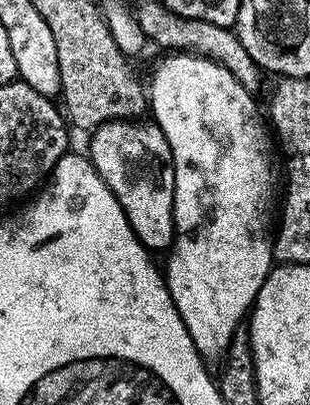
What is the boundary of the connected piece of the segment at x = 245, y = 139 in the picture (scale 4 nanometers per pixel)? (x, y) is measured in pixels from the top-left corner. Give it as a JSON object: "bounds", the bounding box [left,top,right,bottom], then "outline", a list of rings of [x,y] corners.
{"bounds":[148,52,276,360],"outline":[[[181,52],[171,53],[169,56],[163,57],[166,58],[158,67],[154,70],[154,75],[151,76],[150,82],[148,78],[148,110],[152,115],[154,113],[153,121],[157,126],[162,129],[164,136],[168,140],[170,145],[170,151],[172,152],[172,160],[174,161],[174,244],[170,247],[168,251],[168,257],[166,266],[164,262],[164,277],[166,280],[166,287],[168,292],[172,296],[172,300],[176,304],[176,312],[180,312],[180,320],[184,320],[184,328],[188,328],[188,336],[192,336],[192,340],[196,344],[199,354],[202,355],[203,359],[211,360],[210,358],[215,358],[215,360],[221,359],[225,355],[226,350],[230,347],[230,341],[234,339],[234,335],[239,333],[241,324],[243,325],[244,319],[249,315],[256,296],[260,292],[260,288],[264,284],[264,280],[268,275],[270,275],[272,267],[275,265],[276,259],[274,257],[274,244],[272,241],[272,218],[270,222],[270,201],[274,198],[274,154],[270,151],[270,142],[272,146],[272,134],[268,129],[268,122],[265,117],[262,118],[258,115],[258,106],[254,103],[255,95],[244,88],[244,84],[240,84],[236,80],[236,76],[232,76],[232,72],[228,72],[228,68],[224,68],[220,64],[216,64],[212,60],[207,58],[198,58],[195,54],[183,54]]]}

